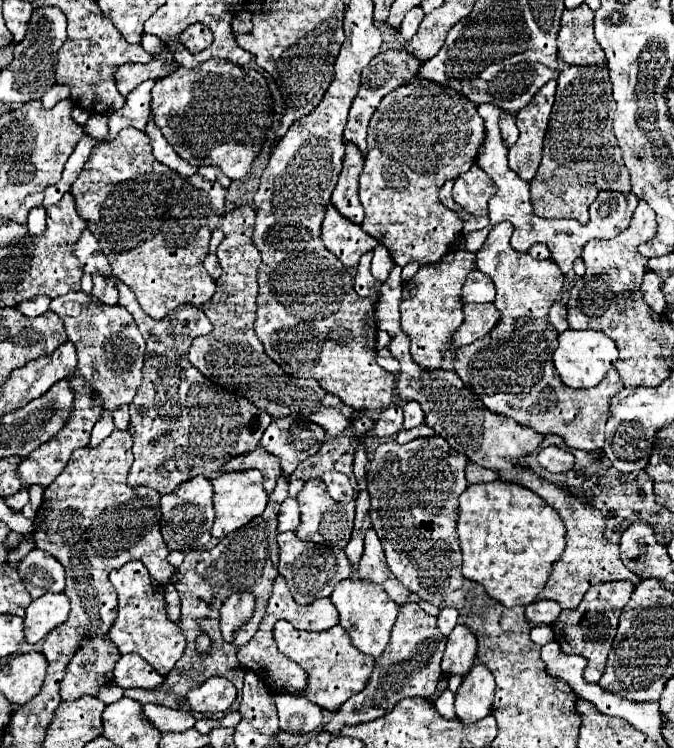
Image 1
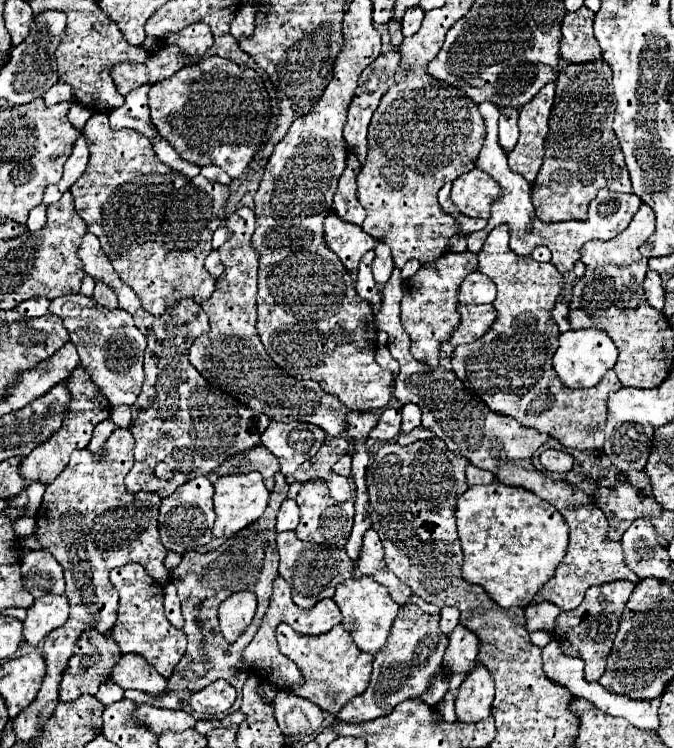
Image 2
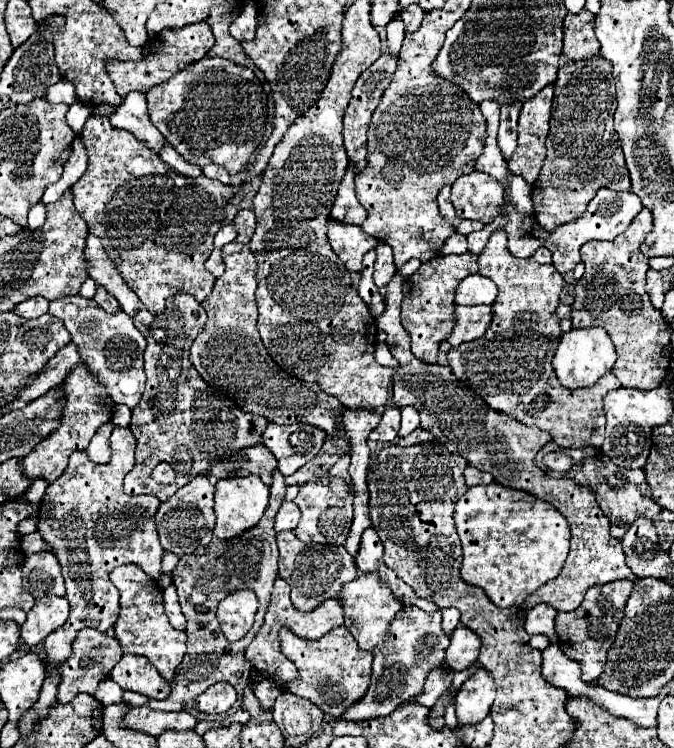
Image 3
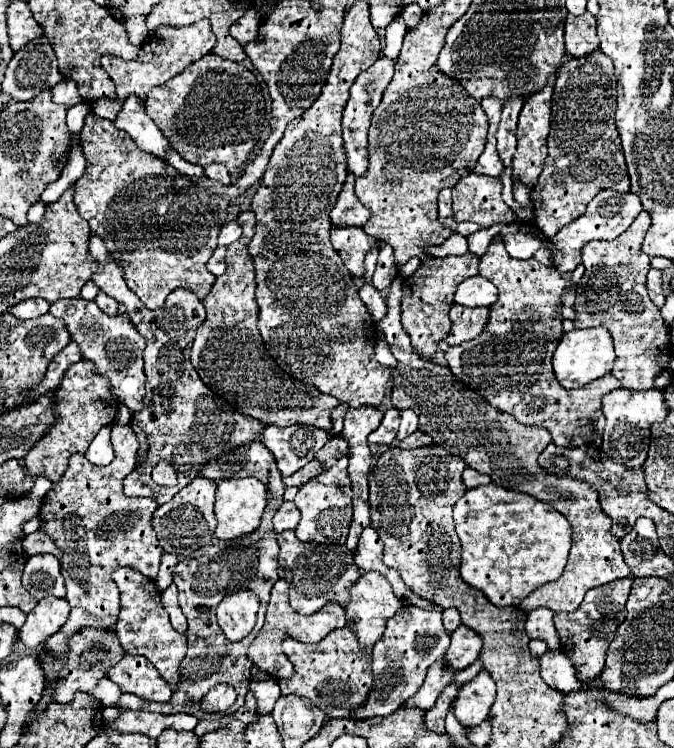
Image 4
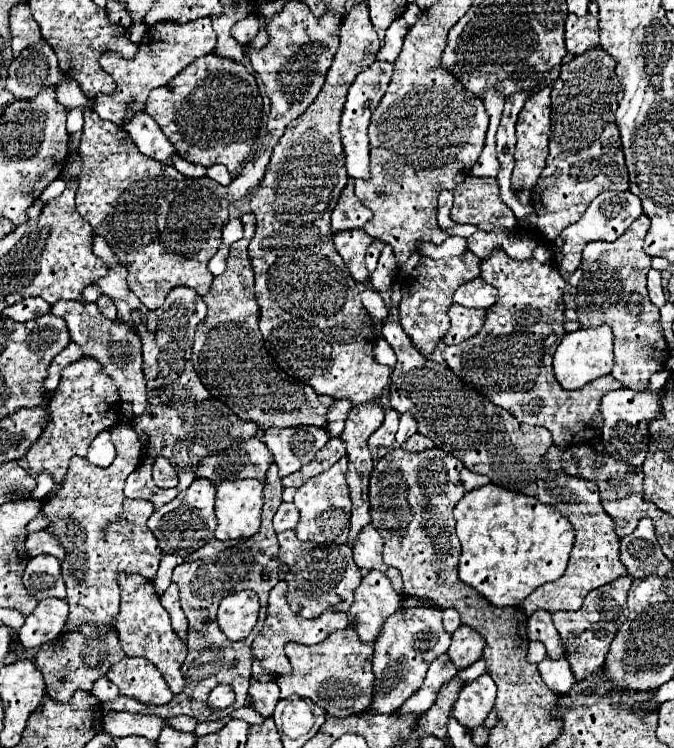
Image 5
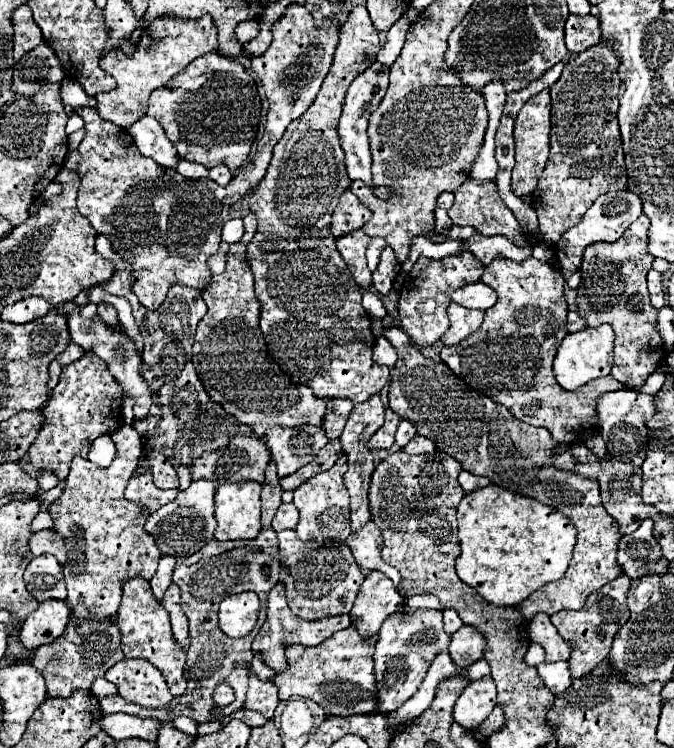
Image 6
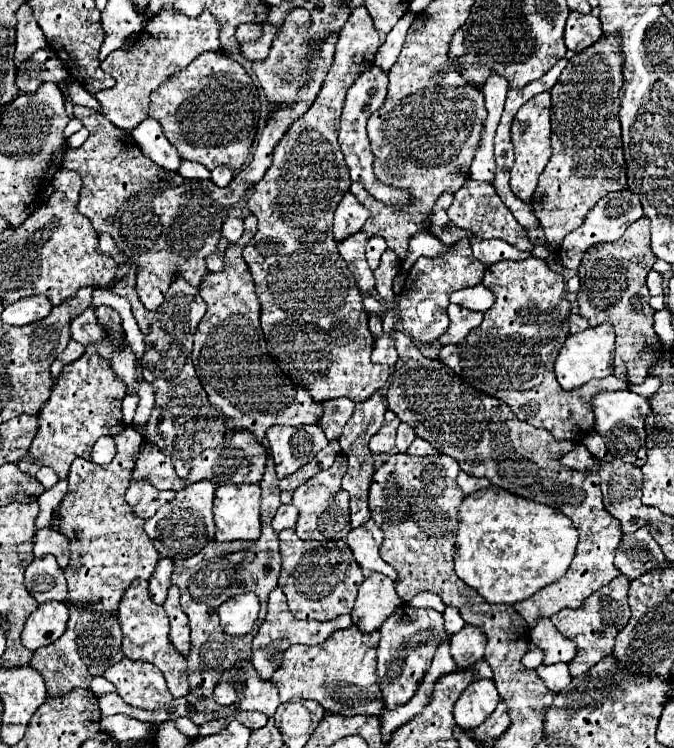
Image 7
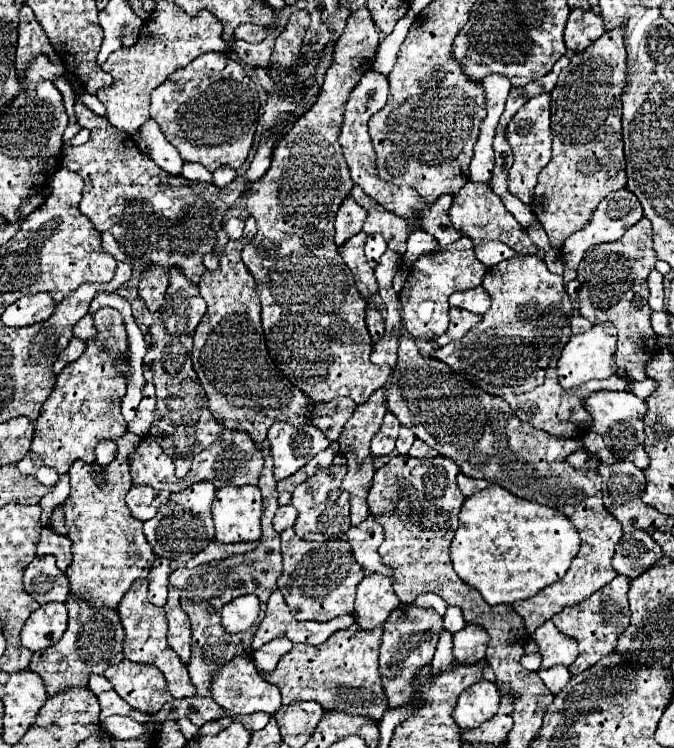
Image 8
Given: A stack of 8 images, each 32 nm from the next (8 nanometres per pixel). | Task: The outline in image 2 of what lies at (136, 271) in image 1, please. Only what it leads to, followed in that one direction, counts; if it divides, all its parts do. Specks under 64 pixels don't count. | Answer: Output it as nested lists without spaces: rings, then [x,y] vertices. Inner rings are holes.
[[[92,114],[82,128],[82,136],[88,140],[90,160],[86,172],[70,188],[76,204],[76,212],[86,220],[88,232],[98,236],[104,254],[112,260],[118,276],[138,294],[142,306],[152,316],[164,314],[168,304],[180,298],[192,298],[202,304],[214,292],[214,278],[204,268],[206,256],[212,252],[212,234],[226,218],[226,200],[230,188],[208,180],[204,176],[182,176],[156,160],[148,140],[134,130],[114,132],[108,124],[107,114]]]

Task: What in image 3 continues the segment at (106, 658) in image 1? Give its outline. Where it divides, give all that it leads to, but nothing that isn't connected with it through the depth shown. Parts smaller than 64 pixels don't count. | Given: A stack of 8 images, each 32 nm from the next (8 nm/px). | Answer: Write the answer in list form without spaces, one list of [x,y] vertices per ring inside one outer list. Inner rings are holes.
[[[84,628],[76,634],[76,640],[72,640],[72,654],[68,660],[64,660],[64,664],[60,664],[58,674],[60,674],[60,684],[58,684],[58,702],[72,702],[74,696],[78,692],[86,692],[86,694],[94,694],[98,684],[108,678],[108,672],[112,666],[118,664],[118,660],[122,658],[122,648],[118,644],[118,640],[114,638],[114,634],[108,632],[100,632],[94,628]]]

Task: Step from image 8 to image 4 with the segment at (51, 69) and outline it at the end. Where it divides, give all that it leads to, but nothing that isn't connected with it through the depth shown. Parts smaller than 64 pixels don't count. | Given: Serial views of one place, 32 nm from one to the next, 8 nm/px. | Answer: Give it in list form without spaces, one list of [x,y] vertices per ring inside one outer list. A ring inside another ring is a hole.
[[[40,36],[14,54],[4,74],[2,92],[18,102],[26,102],[42,90],[52,88],[52,84],[58,84],[62,78],[48,38]]]

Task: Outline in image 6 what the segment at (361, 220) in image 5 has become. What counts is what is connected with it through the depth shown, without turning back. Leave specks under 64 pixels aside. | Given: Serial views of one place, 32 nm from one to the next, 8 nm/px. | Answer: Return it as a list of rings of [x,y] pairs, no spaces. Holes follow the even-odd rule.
[[[346,190],[332,216],[334,238],[346,236],[348,232],[354,232],[354,230],[360,230],[370,220],[370,216],[372,216],[372,212],[368,212],[368,208],[364,208],[364,204],[360,204],[360,200],[356,200],[352,190]]]

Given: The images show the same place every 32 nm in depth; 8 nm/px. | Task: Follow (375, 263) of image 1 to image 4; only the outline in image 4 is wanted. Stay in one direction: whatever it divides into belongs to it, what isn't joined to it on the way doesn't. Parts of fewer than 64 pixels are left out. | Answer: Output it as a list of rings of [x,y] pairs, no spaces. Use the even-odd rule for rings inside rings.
[[[384,244],[380,248],[380,256],[378,256],[378,266],[374,270],[374,276],[372,276],[372,284],[378,288],[378,290],[384,290],[388,288],[388,284],[398,276],[398,266],[394,262],[394,254],[392,254],[392,248],[388,244]]]

